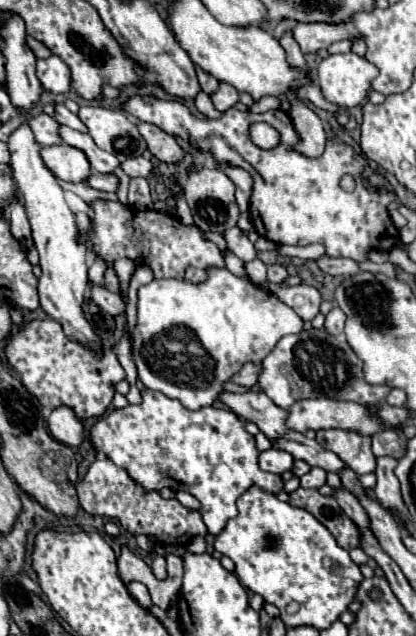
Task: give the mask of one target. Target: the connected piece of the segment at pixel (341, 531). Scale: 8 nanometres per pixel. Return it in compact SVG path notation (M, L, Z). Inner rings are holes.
M297 488L295 492L291 492L291 504L305 508L323 526L327 526L341 548L349 550L353 546L359 546L357 526L345 516L345 512L341 512L341 508L333 496L323 496L323 494L319 494L319 490Z

